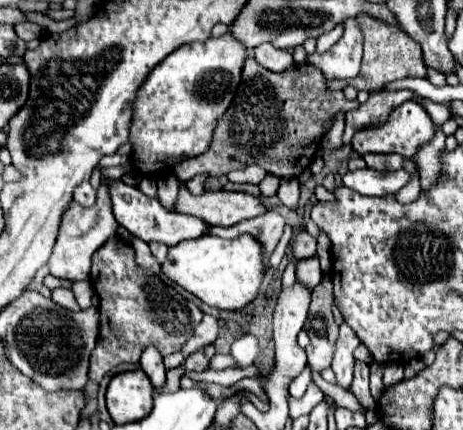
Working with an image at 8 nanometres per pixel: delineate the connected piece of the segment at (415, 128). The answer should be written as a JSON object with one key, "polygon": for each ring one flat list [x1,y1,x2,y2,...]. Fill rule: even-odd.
{"polygon":[[410,100,406,104,400,104,398,108,394,108,394,112,388,116,386,124,378,126,378,128,366,128,354,134,352,138,352,146,358,154,366,154,366,152,378,152,378,154,402,154,402,156,414,156,414,152,420,148,420,144,426,144,434,134,434,124,430,120,430,116,424,112,424,108,416,102]]}

